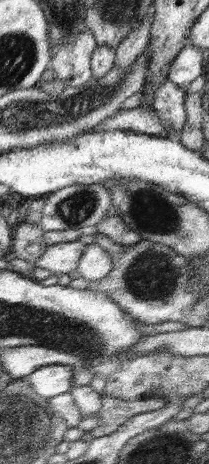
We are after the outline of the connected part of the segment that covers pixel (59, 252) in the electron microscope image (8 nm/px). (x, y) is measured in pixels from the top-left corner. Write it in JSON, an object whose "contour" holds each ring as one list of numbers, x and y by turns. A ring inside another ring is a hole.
{"contour":[[80,240,48,245,35,267,49,270,52,275,68,275,80,266,86,245]]}

